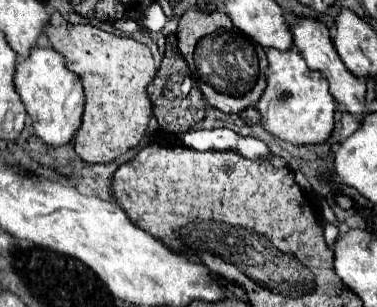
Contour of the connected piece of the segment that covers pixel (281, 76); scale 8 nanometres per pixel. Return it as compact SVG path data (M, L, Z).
M267 50L269 60L269 78L267 88L257 104L261 114L261 126L281 140L291 144L319 144L325 142L333 130L333 114L335 114L335 98L329 92L329 84L321 72L309 70L303 56L295 50Z

